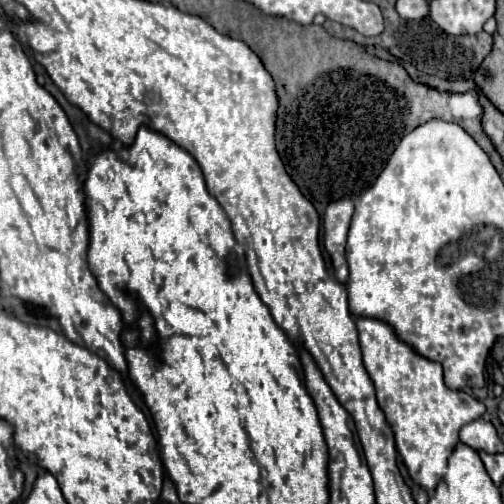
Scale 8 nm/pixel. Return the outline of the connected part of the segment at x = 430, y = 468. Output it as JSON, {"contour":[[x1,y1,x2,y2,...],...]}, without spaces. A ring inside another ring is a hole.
{"contour":[[362,316,356,320,356,328,360,334,364,368,374,382,378,404,394,430,398,454,402,456,412,480,432,492,446,472,446,462,458,442,460,428,480,418,486,408,480,400,468,396,466,392,446,388,442,380,442,366,416,352,412,354,412,346,402,342,390,324]]}

